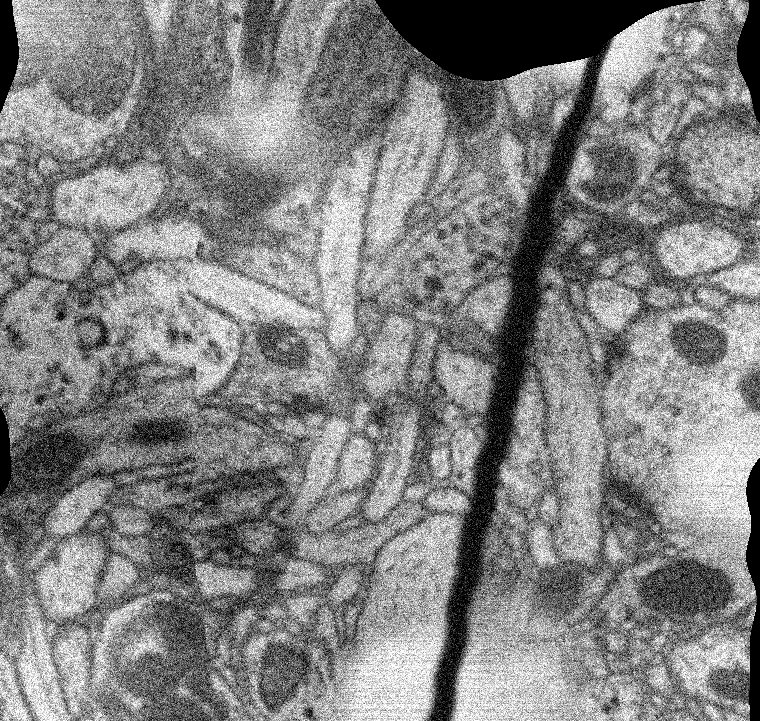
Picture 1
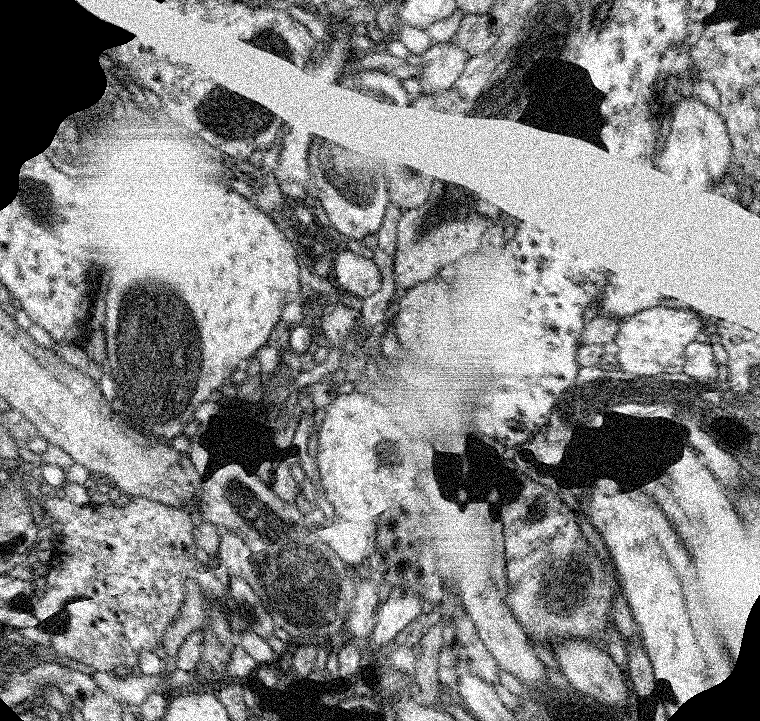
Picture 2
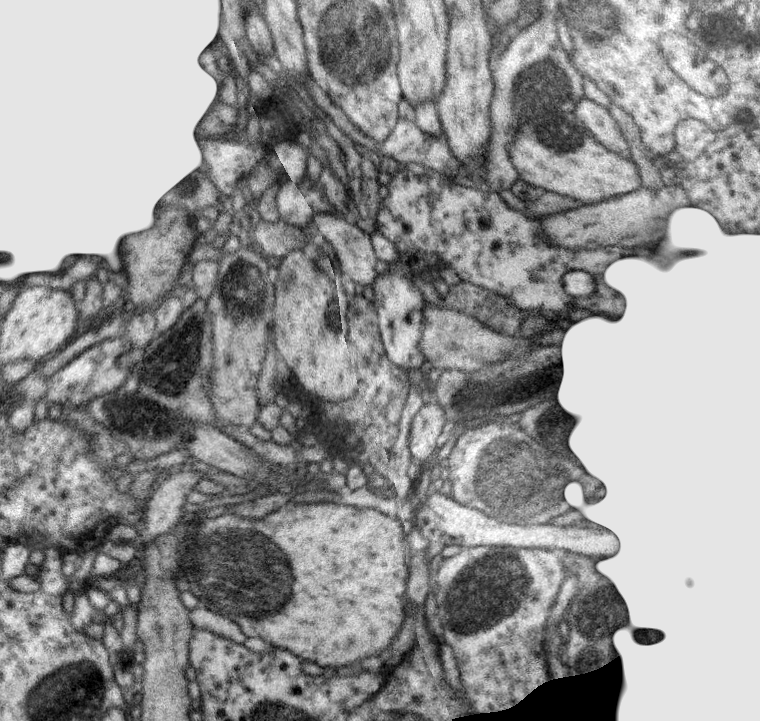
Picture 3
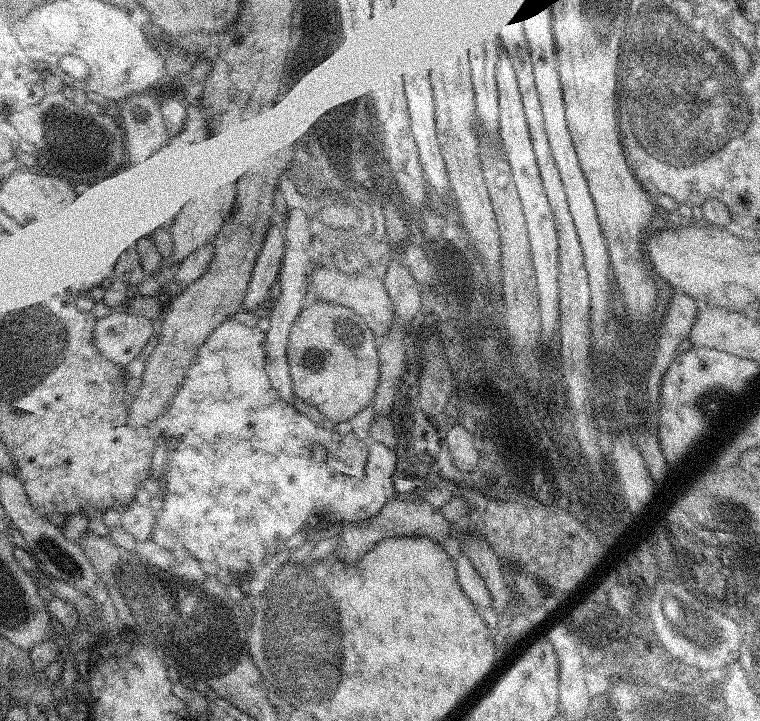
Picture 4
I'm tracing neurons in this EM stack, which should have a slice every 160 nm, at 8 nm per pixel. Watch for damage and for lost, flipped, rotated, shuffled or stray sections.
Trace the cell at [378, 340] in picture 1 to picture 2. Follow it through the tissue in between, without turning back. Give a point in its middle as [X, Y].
[423, 329]

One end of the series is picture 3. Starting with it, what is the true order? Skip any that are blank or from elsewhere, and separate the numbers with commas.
3, 2, 1, 4

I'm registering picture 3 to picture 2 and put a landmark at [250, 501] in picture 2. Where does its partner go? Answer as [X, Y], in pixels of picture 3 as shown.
[231, 442]

